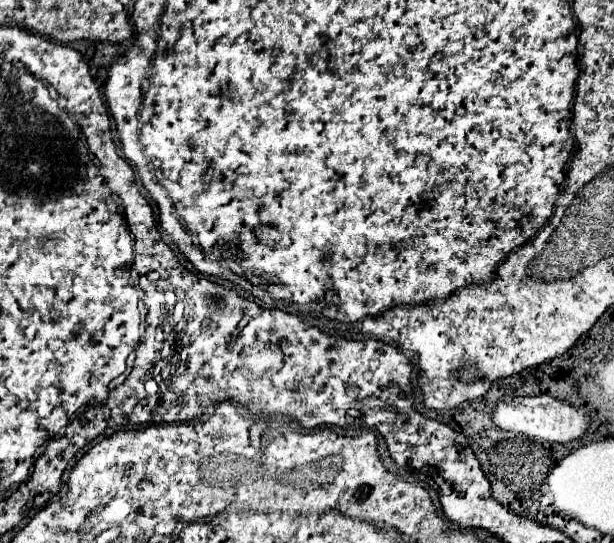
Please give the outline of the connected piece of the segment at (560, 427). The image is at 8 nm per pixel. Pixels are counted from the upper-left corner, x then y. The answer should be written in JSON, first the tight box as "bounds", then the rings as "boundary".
{"bounds":[494,394,590,444],"boundary":[[[540,394],[540,396],[530,396],[530,398],[510,398],[510,400],[502,400],[496,404],[494,408],[494,422],[502,428],[502,430],[512,430],[518,434],[528,434],[528,432],[536,432],[536,440],[542,442],[556,442],[556,444],[568,444],[574,440],[580,440],[586,430],[590,428],[590,414],[586,408],[576,408],[564,400],[552,398],[548,394]]]}

